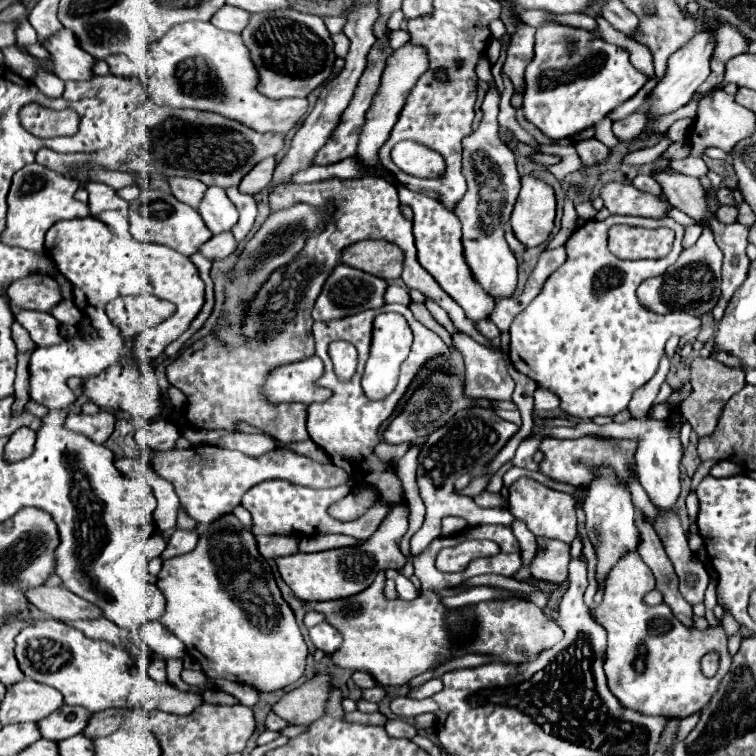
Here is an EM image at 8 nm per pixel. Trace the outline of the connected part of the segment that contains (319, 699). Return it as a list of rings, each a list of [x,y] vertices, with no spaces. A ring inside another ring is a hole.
[[[318,674],[284,694],[272,706],[272,712],[286,720],[290,726],[308,726],[324,714],[324,700],[328,698],[330,686],[330,676]]]

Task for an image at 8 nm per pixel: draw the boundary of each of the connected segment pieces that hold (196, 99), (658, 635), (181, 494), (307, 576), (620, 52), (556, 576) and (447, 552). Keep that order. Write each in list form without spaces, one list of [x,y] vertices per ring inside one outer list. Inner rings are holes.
[[[210,22],[178,24],[166,36],[162,36],[160,42],[150,46],[150,54],[154,58],[154,64],[150,64],[146,92],[158,106],[208,110],[208,112],[222,114],[230,120],[238,120],[256,132],[282,132],[282,134],[286,134],[290,128],[294,128],[304,118],[304,114],[308,110],[307,98],[294,97],[273,100],[262,96],[256,90],[258,76],[256,76],[256,70],[252,70],[252,60],[248,60],[248,48],[244,48],[240,34],[218,30]]]
[[[638,554],[624,556],[608,574],[604,600],[596,606],[596,620],[608,632],[608,648],[604,672],[608,690],[624,708],[634,708],[646,716],[684,718],[702,710],[720,680],[730,668],[728,640],[722,628],[708,628],[706,632],[688,630],[680,624],[666,604],[646,606],[642,596],[654,588],[654,576]],[[708,652],[720,656],[718,672],[708,678],[700,670],[700,660]]]
[[[206,444],[190,446],[186,450],[172,448],[168,452],[154,452],[150,458],[150,466],[160,478],[168,480],[174,486],[180,504],[184,504],[184,510],[200,524],[210,524],[218,516],[232,512],[240,504],[248,488],[264,480],[280,478],[310,488],[334,488],[348,480],[346,472],[342,468],[336,468],[334,464],[320,464],[281,447],[277,447],[277,451],[273,449],[266,452],[258,458],[246,456],[242,452],[222,450],[218,446],[206,446]]]
[[[394,508],[388,514],[388,520],[380,526],[380,532],[372,536],[372,540],[356,546],[356,548],[336,548],[326,552],[304,554],[296,552],[290,556],[276,558],[276,566],[284,582],[292,588],[292,592],[302,600],[336,600],[338,596],[350,596],[350,592],[360,592],[372,584],[378,570],[386,568],[404,568],[408,562],[406,556],[398,550],[398,538],[402,538],[408,530],[408,508]]]
[[[558,22],[542,24],[536,28],[534,58],[526,66],[526,88],[520,108],[524,118],[552,140],[570,138],[598,124],[648,82],[648,76],[636,70],[628,58],[630,52],[626,48],[608,44],[594,32]]]
[[[540,540],[546,546],[544,554],[538,554],[532,564],[530,572],[534,578],[550,580],[550,582],[564,582],[568,576],[568,562],[570,562],[570,546],[560,540]]]
[[[484,540],[484,544],[456,544],[450,548],[442,548],[440,552],[440,570],[442,572],[460,572],[466,564],[480,556],[494,556],[498,552],[498,544]]]

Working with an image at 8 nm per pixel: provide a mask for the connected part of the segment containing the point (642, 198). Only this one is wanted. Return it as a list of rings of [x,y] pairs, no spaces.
[[[608,182],[600,192],[604,206],[610,214],[642,216],[642,218],[666,218],[672,204],[664,196],[654,196],[634,188],[632,184]]]

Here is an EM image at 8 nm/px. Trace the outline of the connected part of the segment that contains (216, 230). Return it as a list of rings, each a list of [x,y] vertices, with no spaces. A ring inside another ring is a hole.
[[[210,186],[204,192],[202,202],[198,206],[198,212],[212,234],[220,234],[220,232],[230,230],[232,224],[236,224],[236,220],[238,220],[236,206],[228,200],[226,190],[218,188],[218,186]]]

